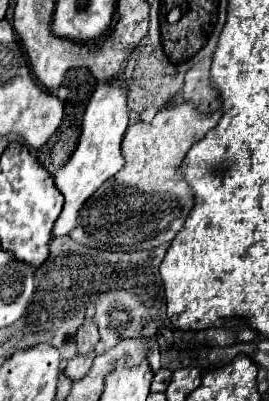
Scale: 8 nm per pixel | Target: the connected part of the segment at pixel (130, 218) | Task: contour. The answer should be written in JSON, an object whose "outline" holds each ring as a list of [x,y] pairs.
{"outline":[[[181,102],[159,110],[151,122],[129,126],[123,138],[125,166],[85,202],[81,210],[81,228],[75,228],[71,238],[89,248],[109,252],[151,250],[171,242],[195,204],[193,190],[181,176],[183,158],[219,118],[221,110],[203,114],[193,102]]]}

